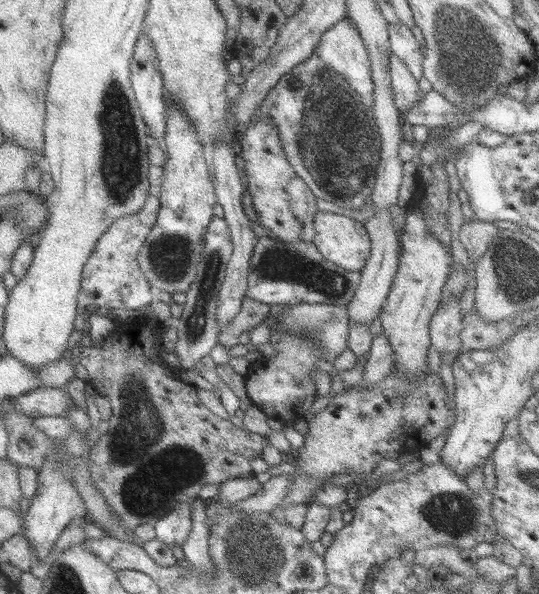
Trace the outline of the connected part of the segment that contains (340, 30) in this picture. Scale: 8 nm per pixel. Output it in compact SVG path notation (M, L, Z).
M343 18L334 23L332 27L326 28L326 31L322 32L322 35L319 37L318 42L312 50L312 54L308 56L304 61L298 62L298 65L295 65L279 78L276 85L272 87L270 91L266 94L266 97L262 99L258 107L258 113L263 119L267 119L269 124L272 124L276 129L279 143L284 153L286 162L293 168L296 176L307 185L308 190L314 195L314 198L321 199L328 203L334 204L344 210L360 210L363 212L368 207L366 207L366 199L369 199L369 196L372 192L372 187L374 184L374 179L376 176L377 164L379 161L379 138L376 132L376 127L373 123L372 117L372 78L370 73L370 64L368 59L368 54L366 51L366 46L354 25L354 23L349 18Z

